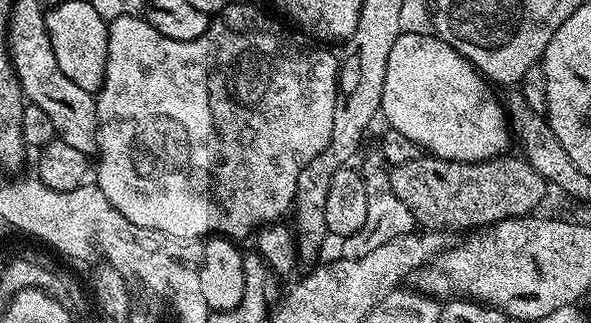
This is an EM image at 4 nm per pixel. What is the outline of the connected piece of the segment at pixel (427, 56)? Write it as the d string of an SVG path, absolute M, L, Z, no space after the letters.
M403 33L395 41L395 46L391 49L391 57L387 57L387 77L383 81L383 97L381 98L380 114L385 115L385 119L392 130L404 133L405 136L411 137L411 141L415 141L418 148L422 152L428 153L430 156L439 159L449 159L450 161L459 161L460 163L481 163L484 159L496 159L510 150L511 147L511 128L507 118L506 108L489 92L490 84L479 74L476 67L469 63L456 51L451 45L447 45L436 34L429 35L409 35Z

